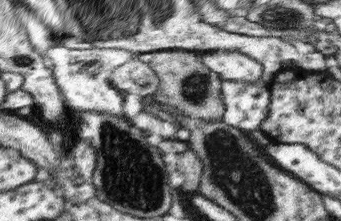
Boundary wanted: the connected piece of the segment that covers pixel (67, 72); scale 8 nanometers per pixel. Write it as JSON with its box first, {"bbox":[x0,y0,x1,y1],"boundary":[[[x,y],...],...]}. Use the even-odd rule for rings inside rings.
{"bbox":[42,42,134,120],"boundary":[[[52,42],[50,51],[42,55],[52,61],[51,73],[68,111],[73,109],[82,110],[82,112],[100,112],[100,114],[108,114],[108,116],[126,120],[122,113],[123,94],[121,92],[118,94],[119,91],[110,86],[108,78],[112,76],[114,68],[126,63],[126,60],[134,59],[134,54],[128,54],[128,52],[116,48],[112,48],[112,50],[98,48],[96,50],[93,46],[90,50],[70,50],[58,48],[58,44]]]}

